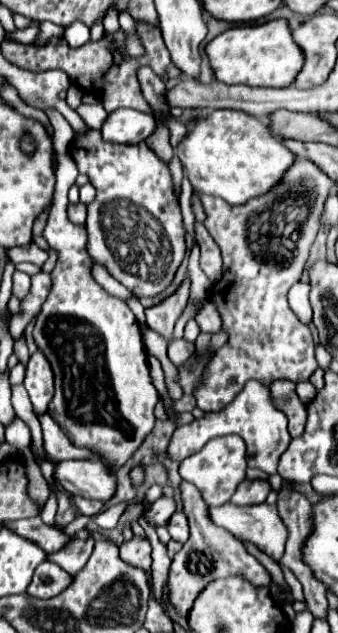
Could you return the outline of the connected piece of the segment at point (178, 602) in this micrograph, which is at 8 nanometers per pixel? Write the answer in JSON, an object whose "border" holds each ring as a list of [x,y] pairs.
{"border":[[[182,483],[182,501],[184,501],[184,513],[190,523],[190,539],[184,543],[180,553],[172,559],[170,575],[168,575],[168,599],[174,607],[174,611],[180,617],[188,617],[188,611],[192,609],[192,603],[196,595],[214,579],[230,577],[230,575],[244,575],[254,585],[270,585],[270,573],[244,549],[242,541],[236,541],[228,529],[220,529],[218,525],[212,525],[208,521],[208,505],[204,497],[200,497],[200,491],[192,483]]]}

